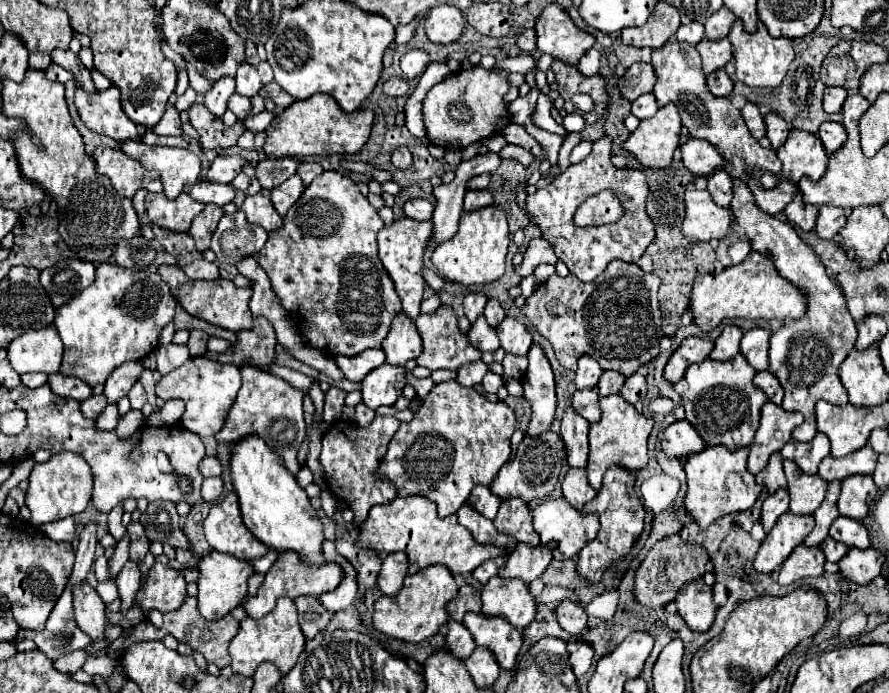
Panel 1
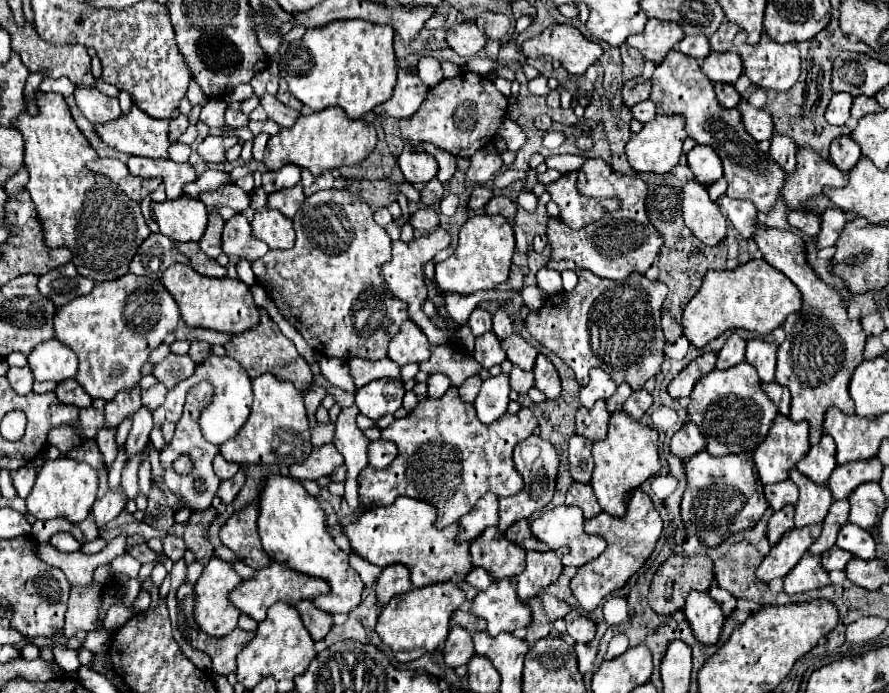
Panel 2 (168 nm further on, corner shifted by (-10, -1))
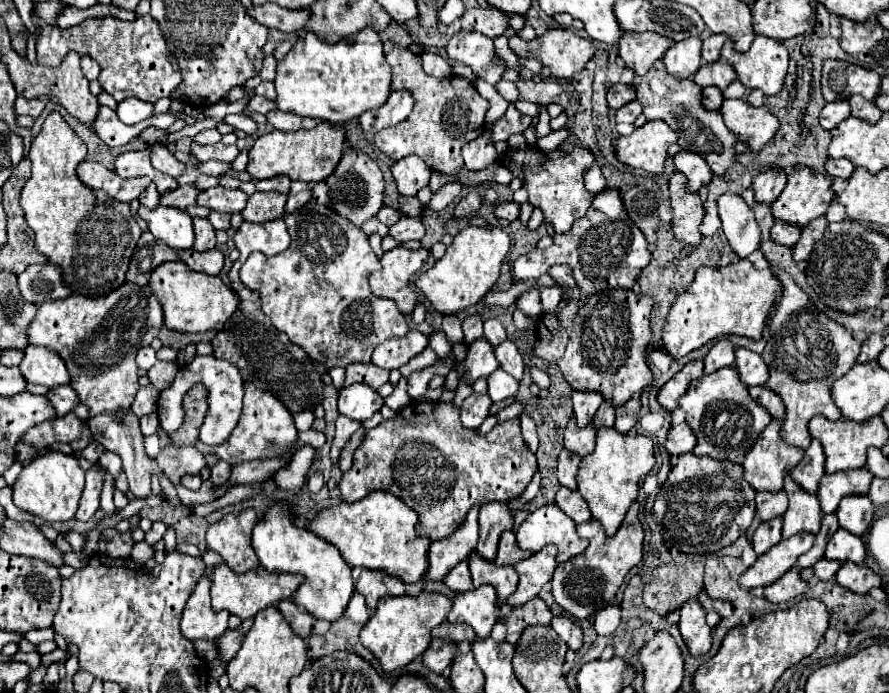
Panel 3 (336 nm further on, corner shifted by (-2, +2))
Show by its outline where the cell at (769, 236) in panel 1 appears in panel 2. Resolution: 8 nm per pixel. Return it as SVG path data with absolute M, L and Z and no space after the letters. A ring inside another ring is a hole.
M758 226L754 242L762 252L762 258L786 274L802 292L802 308L790 314L782 328L786 330L786 340L778 346L778 368L776 382L780 386L790 386L792 408L790 418L794 422L806 420L810 424L810 444L818 444L822 438L822 418L830 406L840 408L844 414L854 414L854 402L848 394L848 382L854 368L864 360L866 334L860 322L850 320L846 308L840 302L840 294L826 286L814 270L804 260L804 242L792 232L782 232L776 228Z

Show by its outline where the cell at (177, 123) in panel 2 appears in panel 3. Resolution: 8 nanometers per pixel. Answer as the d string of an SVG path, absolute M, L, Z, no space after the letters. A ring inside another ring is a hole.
M148 127L148 129L144 129L142 133L140 133L140 139L144 141L144 143L162 143L162 141L166 141L168 139L168 131L164 131L164 129L158 129L158 127Z

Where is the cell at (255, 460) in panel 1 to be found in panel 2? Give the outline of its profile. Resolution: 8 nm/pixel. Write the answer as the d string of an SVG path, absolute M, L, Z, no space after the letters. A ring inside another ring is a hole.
M272 474L266 486L260 490L260 518L258 532L262 540L264 552L274 562L284 562L292 570L312 577L324 578L330 584L330 592L324 596L316 596L312 604L318 610L328 614L350 612L362 600L364 584L356 570L348 564L348 554L344 554L332 536L326 532L324 512L314 496L310 496L302 484L290 476Z

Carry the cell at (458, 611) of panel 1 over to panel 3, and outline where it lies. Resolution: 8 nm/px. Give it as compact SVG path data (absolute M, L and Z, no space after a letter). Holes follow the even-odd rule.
M446 621L440 623L438 627L434 627L432 637L442 637L442 639L448 639L454 643L462 643L462 641L472 643L476 639L472 627L466 627L464 623L446 623Z

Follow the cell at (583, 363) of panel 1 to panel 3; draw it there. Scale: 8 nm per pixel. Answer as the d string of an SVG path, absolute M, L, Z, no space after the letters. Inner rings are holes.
M574 391L572 403L574 403L574 415L578 419L578 427L586 427L592 421L594 413L598 411L602 403L602 395L598 395L598 391Z

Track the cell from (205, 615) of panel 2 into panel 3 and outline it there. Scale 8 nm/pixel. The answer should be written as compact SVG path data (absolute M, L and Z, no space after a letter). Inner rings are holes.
M202 575L182 613L182 635L190 641L214 641L228 629L228 617L228 611L216 613L210 607L210 577Z

